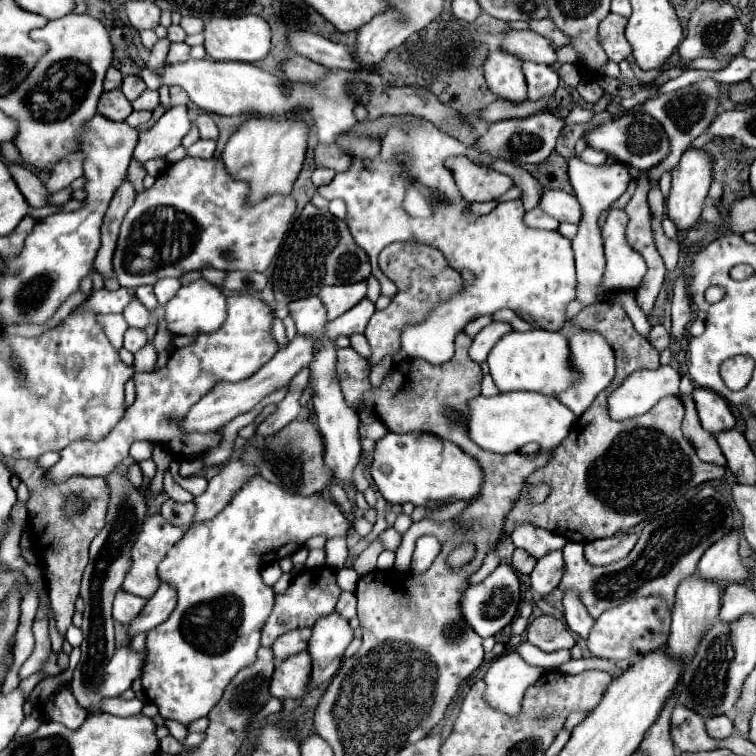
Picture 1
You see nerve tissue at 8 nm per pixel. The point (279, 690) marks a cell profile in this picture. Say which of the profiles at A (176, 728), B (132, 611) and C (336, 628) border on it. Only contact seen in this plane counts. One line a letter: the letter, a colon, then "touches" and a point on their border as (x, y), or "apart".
A: apart
B: apart
C: touches (310, 668)

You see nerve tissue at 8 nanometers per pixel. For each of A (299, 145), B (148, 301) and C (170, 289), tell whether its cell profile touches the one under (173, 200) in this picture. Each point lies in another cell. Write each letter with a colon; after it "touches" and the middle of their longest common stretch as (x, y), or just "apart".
A: touches (249, 185)
B: touches (143, 284)
C: touches (164, 278)

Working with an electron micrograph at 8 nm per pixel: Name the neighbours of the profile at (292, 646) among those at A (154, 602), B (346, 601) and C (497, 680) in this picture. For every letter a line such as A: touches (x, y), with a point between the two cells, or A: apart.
A: apart
B: apart
C: apart

